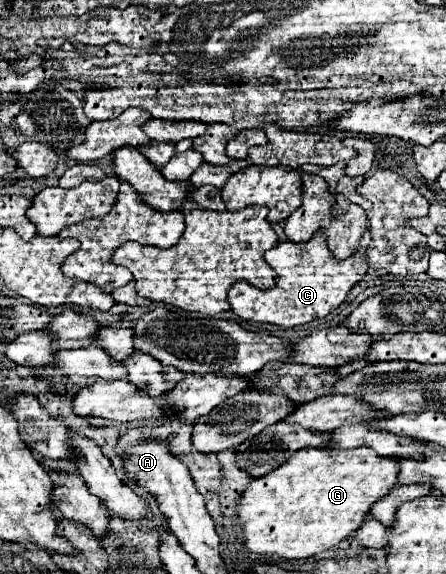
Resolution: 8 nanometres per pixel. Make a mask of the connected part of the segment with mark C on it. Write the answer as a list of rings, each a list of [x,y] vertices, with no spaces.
[[[316,232],[314,238],[304,244],[280,242],[276,248],[266,252],[266,262],[278,274],[276,288],[258,290],[242,280],[230,288],[228,300],[232,310],[242,320],[270,322],[282,328],[294,328],[300,324],[308,324],[316,318],[328,316],[332,308],[344,304],[352,286],[358,284],[368,270],[368,258],[360,254],[352,254],[346,260],[336,260],[334,254],[328,250],[326,234],[322,232]]]

